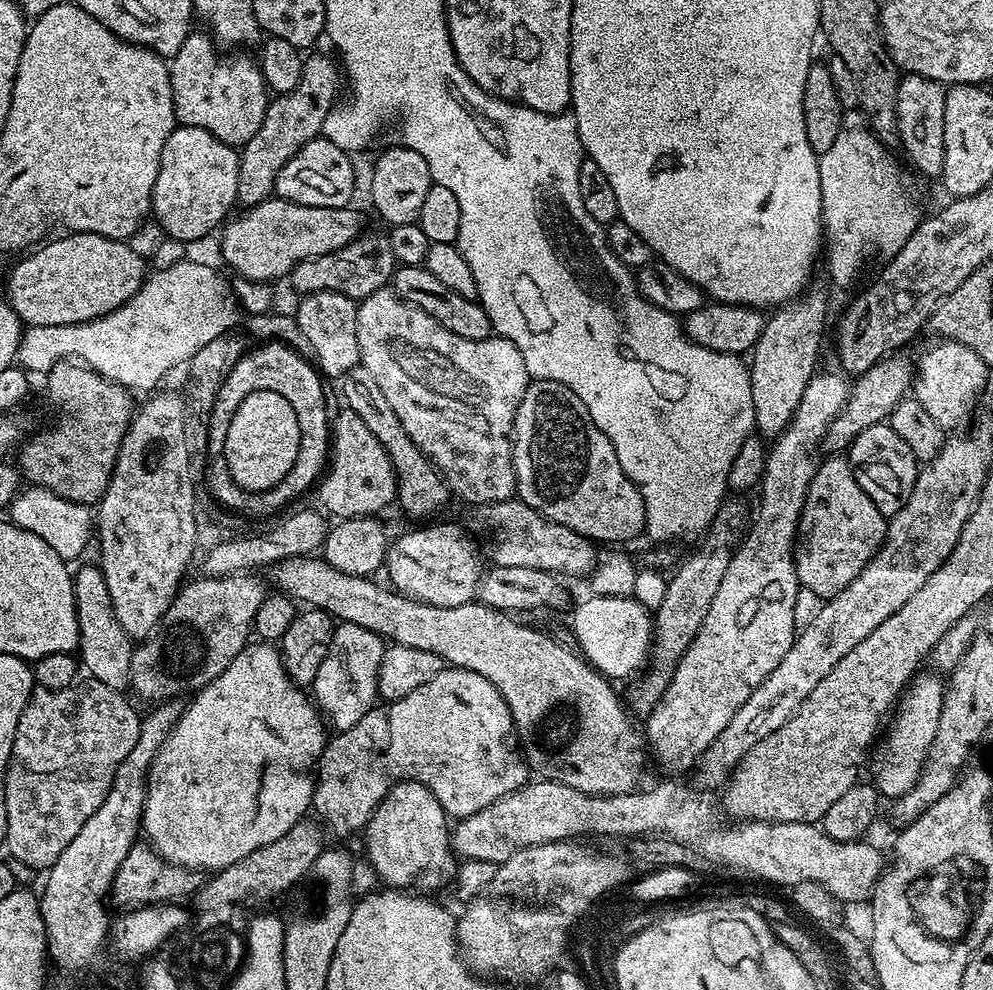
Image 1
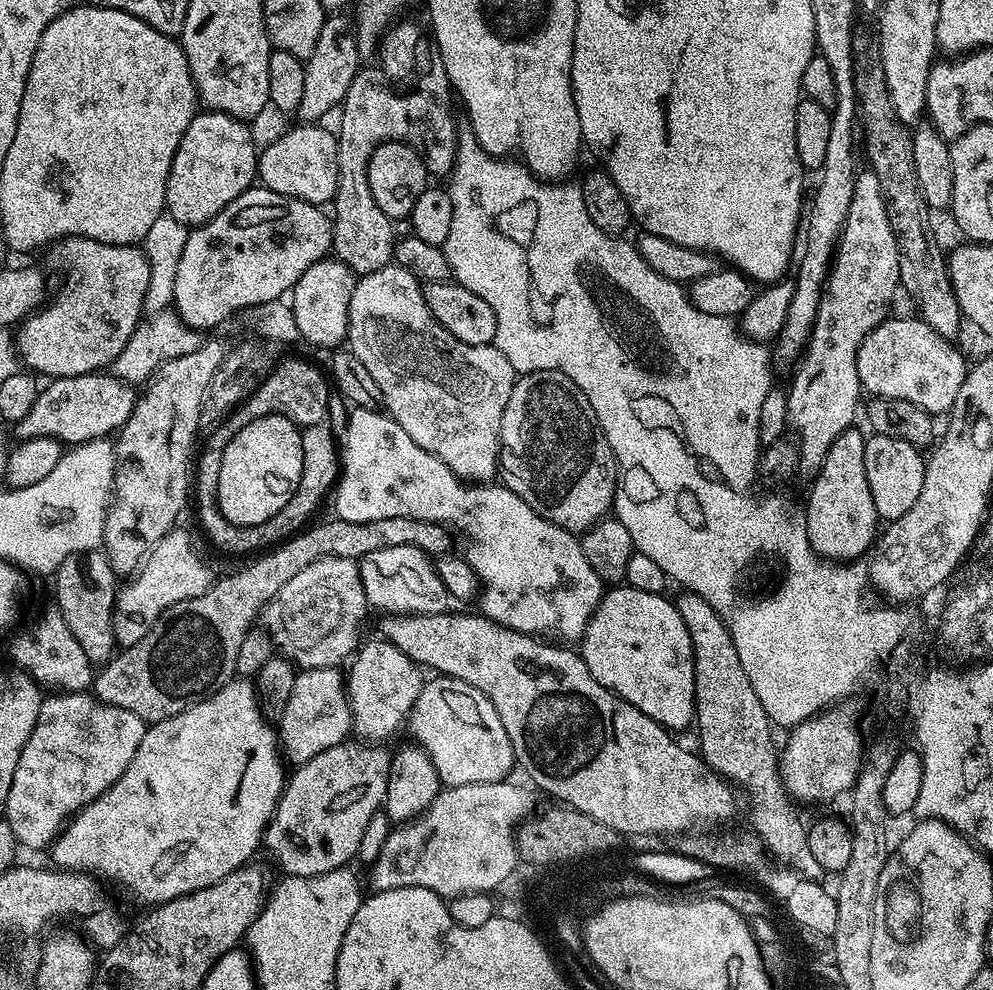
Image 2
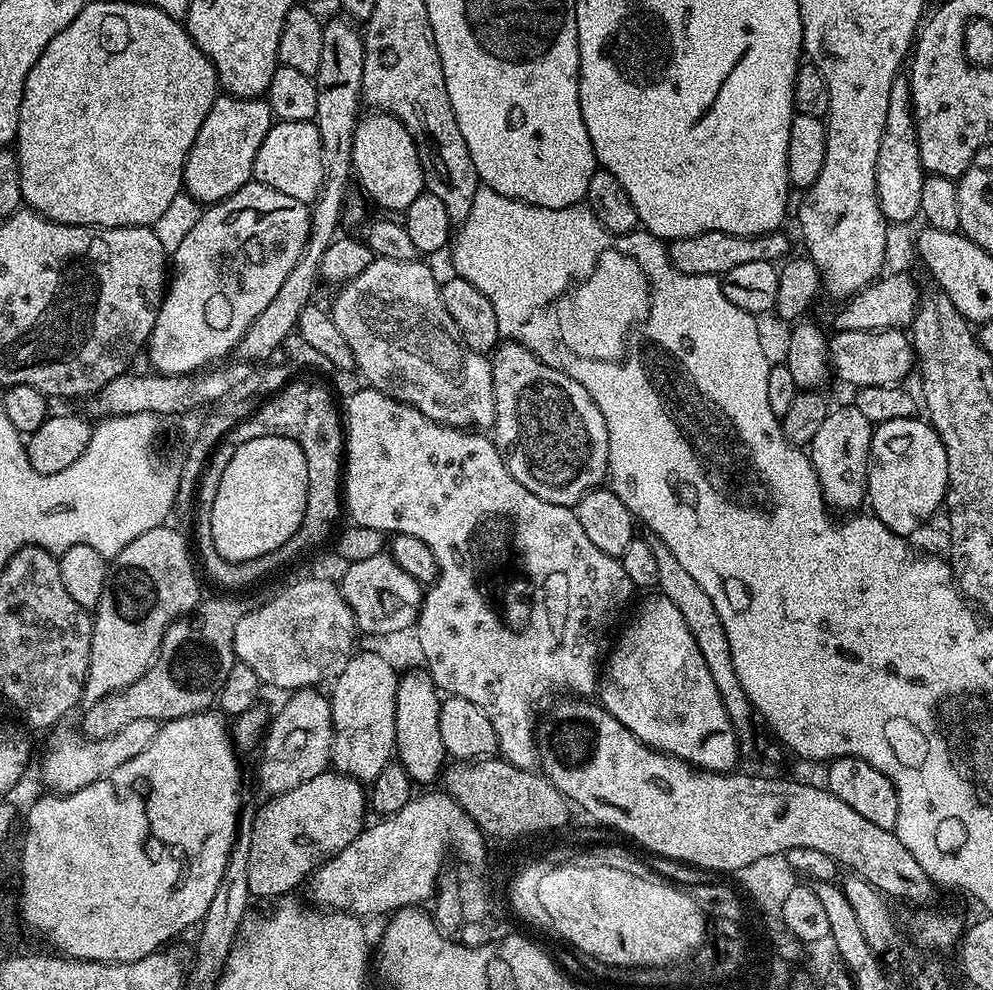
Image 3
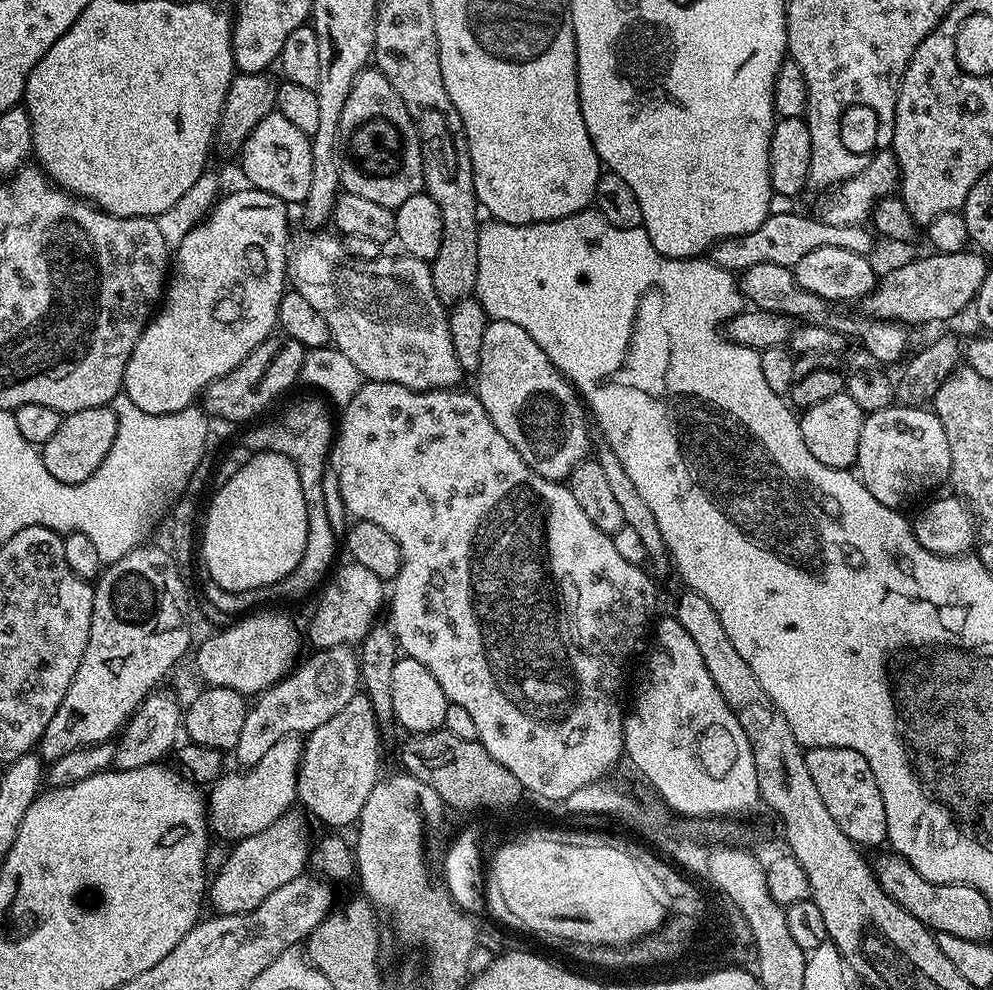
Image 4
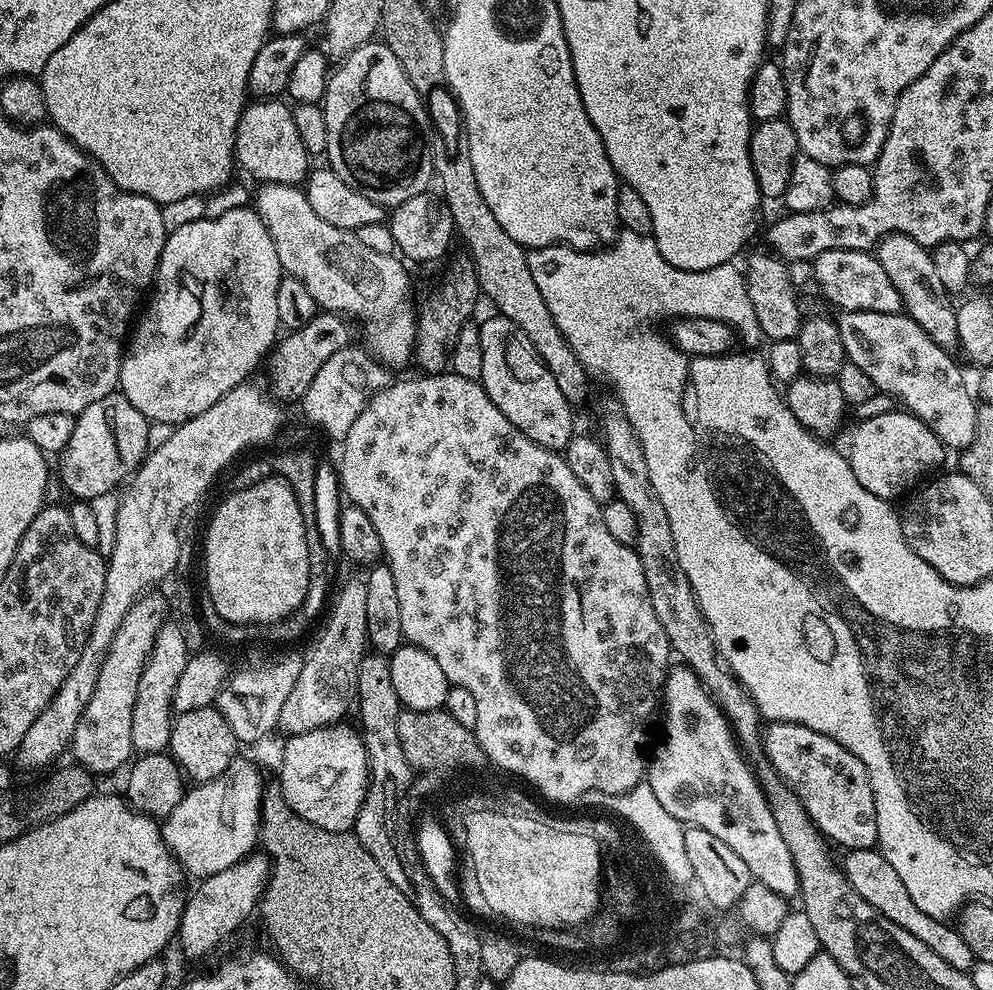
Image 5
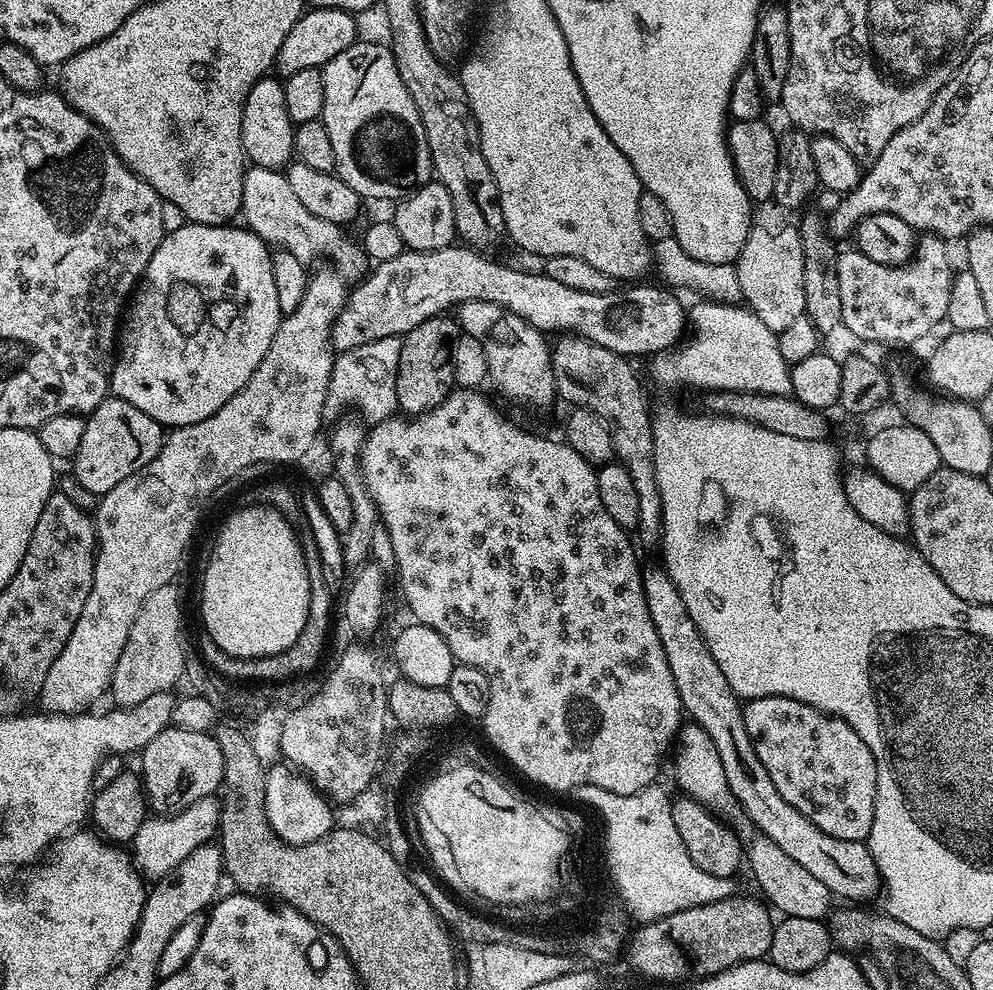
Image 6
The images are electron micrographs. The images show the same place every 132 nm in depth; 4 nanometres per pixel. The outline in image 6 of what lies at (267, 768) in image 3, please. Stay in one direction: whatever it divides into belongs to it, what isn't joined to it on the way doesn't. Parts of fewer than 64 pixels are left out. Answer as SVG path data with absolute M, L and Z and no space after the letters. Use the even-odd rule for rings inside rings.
M207 796L174 815L145 819L137 836L130 843L130 852L141 877L149 881L152 879L152 882L163 881L171 877L177 866L184 860L193 856L195 852L201 851L211 841L208 839L211 836L213 839L217 835L221 805L221 801L216 796Z

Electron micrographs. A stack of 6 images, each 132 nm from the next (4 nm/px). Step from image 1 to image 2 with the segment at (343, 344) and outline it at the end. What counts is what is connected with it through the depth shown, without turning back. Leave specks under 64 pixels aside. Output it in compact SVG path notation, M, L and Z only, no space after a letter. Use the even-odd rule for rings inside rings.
M335 258L314 262L314 266L310 266L310 270L302 274L302 278L298 278L290 293L290 307L294 322L298 322L300 340L303 343L313 344L316 348L336 350L347 341L350 298L354 298L357 279L350 266Z

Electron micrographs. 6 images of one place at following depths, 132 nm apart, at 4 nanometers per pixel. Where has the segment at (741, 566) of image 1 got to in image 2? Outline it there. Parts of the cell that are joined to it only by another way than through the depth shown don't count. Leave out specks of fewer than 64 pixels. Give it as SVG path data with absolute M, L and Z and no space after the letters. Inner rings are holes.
M860 170L856 173L856 185L854 186L854 198L850 202L850 210L848 211L848 217L846 218L846 222L844 223L844 229L842 230L842 234L840 235L840 243L836 245L836 254L832 262L832 270L828 277L828 283L824 285L824 293L822 294L822 298L820 299L820 305L818 306L818 314L814 318L814 324L812 326L812 333L808 336L808 342L804 345L803 353L798 361L798 363L795 365L796 373L792 376L792 385L788 386L786 388L787 394L788 394L788 423L790 425L791 431L794 433L795 439L798 441L800 446L800 464L799 464L799 471L803 473L805 472L806 475L808 475L808 478L815 477L816 473L819 472L820 467L822 466L822 462L826 462L826 450L830 450L830 446L834 442L834 438L838 438L838 434L842 434L844 431L846 431L848 428L853 427L857 423L856 421L856 407L860 404L860 396L862 397L862 389L860 386L860 379L858 378L858 366L856 365L856 352L860 349L860 343L864 341L866 338L866 334L870 334L873 332L876 327L880 323L883 322L883 320L889 319L890 312L888 312L888 307L892 304L892 299L895 298L896 292L898 296L898 289L900 288L900 271L898 270L898 246L896 245L896 239L894 238L894 230L890 230L890 218L886 218L886 202L882 198L882 186L878 186L878 178L875 176L875 174L872 173L870 170Z

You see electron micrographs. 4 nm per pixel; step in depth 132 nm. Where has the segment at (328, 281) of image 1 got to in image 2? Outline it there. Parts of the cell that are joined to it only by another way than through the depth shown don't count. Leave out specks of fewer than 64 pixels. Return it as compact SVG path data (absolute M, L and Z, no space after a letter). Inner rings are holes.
M400 18L384 33L378 48L380 61L373 68L361 67L356 73L354 82L350 82L350 90L346 94L340 116L340 128L336 137L338 146L338 186L334 197L336 216L332 220L332 252L335 259L341 260L357 277L374 274L374 270L382 270L394 260L393 221L374 202L370 194L370 178L368 163L378 146L388 144L392 140L407 142L413 146L420 144L436 144L436 152L440 155L440 168L444 174L451 173L456 167L456 141L458 127L456 116L452 113L454 93L448 82L448 75L442 66L442 58L436 51L433 37L423 23L415 24L412 20Z

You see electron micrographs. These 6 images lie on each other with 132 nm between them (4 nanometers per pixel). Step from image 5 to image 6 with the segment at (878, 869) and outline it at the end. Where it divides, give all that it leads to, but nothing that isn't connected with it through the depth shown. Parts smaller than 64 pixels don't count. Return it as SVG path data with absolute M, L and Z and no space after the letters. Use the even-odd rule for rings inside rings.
M660 566L650 569L649 572L647 569L643 578L650 622L654 622L654 630L658 630L658 638L662 642L662 650L670 666L670 674L674 674L674 686L678 690L681 709L687 715L688 712L692 715L689 717L703 732L710 734L714 750L718 750L718 758L722 758L726 782L734 798L740 800L742 810L750 818L750 822L754 822L758 831L800 863L807 873L814 874L833 897L840 899L841 896L844 902L872 900L875 896L877 899L882 892L882 881L867 843L862 840L839 840L818 830L818 826L798 814L798 810L794 810L794 806L790 806L790 802L786 802L786 798L782 798L782 794L774 790L770 774L766 774L766 766L758 762L758 754L754 754L750 734L746 734L741 701L730 682L726 682L726 674L718 670L714 654L710 654L694 618L690 618L690 610L686 610L686 602L682 602L682 594L678 594L678 586L674 586L672 579Z

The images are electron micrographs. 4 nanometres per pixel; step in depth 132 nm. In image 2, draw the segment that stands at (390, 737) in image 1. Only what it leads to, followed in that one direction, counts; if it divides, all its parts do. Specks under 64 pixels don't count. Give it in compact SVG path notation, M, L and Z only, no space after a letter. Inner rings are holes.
M437 675L432 679L425 683L410 710L406 732L408 728L409 734L416 739L413 741L430 754L434 770L438 770L441 785L453 788L470 786L474 782L498 782L505 779L509 775L507 772L514 768L514 757L506 726L502 726L502 718L498 718L498 710L494 710L490 698L486 698L486 694L482 694L474 686L453 676ZM345 742L314 754L304 764L295 769L296 773L287 777L284 792L272 815L272 821L264 829L263 847L268 847L270 855L276 859L284 876L317 876L335 868L351 865L357 859L362 834L370 823L370 818L381 811L386 782L388 781L389 749L373 746L368 742Z

